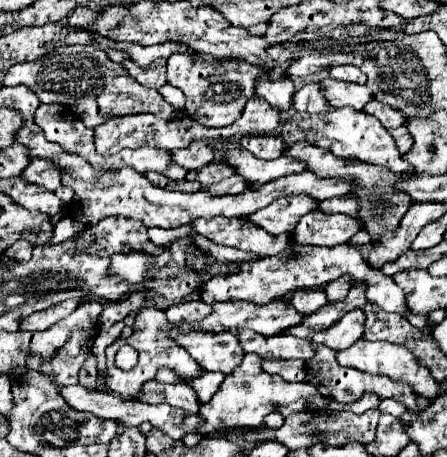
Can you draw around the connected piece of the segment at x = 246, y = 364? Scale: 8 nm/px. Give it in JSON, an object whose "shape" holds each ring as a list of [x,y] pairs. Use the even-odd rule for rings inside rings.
{"shape":[[[247,353],[237,367],[237,371],[229,373],[225,381],[221,383],[219,391],[211,397],[211,401],[203,403],[199,409],[199,415],[203,423],[199,425],[201,435],[215,435],[215,433],[227,433],[229,429],[245,429],[245,427],[259,427],[263,423],[263,417],[273,411],[273,405],[281,407],[281,415],[291,415],[297,411],[315,411],[315,409],[331,409],[331,411],[353,411],[353,413],[365,413],[367,409],[379,407],[377,395],[363,395],[355,403],[337,403],[335,399],[325,399],[319,395],[317,387],[311,383],[289,383],[279,375],[269,375],[261,369],[261,355]]]}

